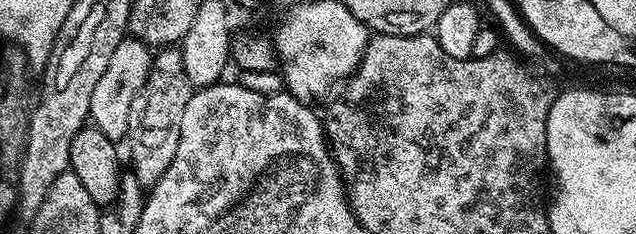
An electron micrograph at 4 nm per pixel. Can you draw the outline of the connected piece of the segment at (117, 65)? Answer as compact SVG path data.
M125 38L118 42L106 70L102 70L102 78L98 78L98 86L94 86L94 94L90 94L90 110L88 115L91 123L106 138L114 142L120 142L127 137L130 126L130 106L134 106L134 98L142 90L142 86L148 81L148 75L152 73L152 58L154 52L149 45L139 38Z

